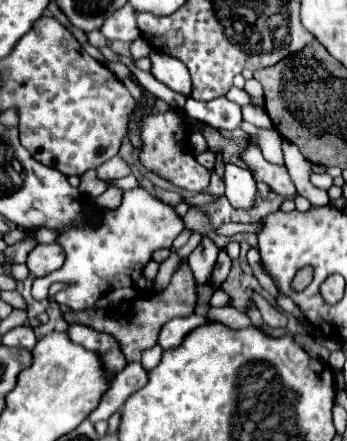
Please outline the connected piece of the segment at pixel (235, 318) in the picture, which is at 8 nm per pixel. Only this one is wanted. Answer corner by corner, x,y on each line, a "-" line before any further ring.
210,306
206,318
210,321
219,321
234,329
242,329
249,326
254,326
256,327
256,329
264,331
262,327
258,327
258,325
255,325
244,312
241,313
241,311
233,308
232,306
225,307

